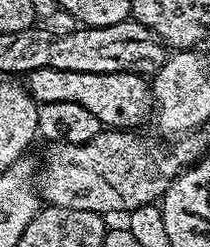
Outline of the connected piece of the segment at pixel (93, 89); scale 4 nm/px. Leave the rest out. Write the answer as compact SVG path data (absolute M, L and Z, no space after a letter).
M36 69L24 79L26 90L39 105L52 101L76 101L84 105L106 129L138 129L152 115L151 84L131 71L124 73L72 73L64 69Z

